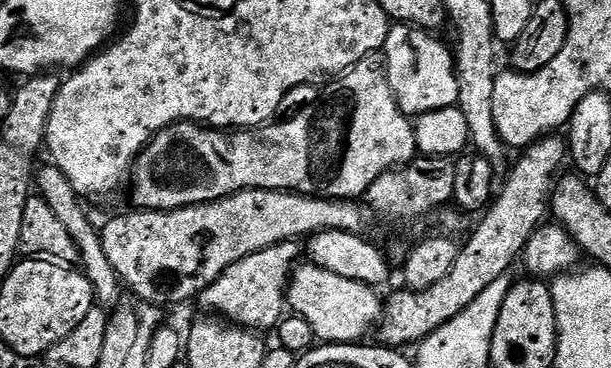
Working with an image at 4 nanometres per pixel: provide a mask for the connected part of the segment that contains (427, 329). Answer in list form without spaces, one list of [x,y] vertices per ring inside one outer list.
[[[547,135],[534,142],[514,165],[506,186],[501,186],[492,204],[485,210],[482,222],[469,234],[470,242],[463,244],[456,255],[456,263],[436,287],[424,291],[401,291],[394,293],[385,302],[380,324],[376,333],[382,336],[381,344],[386,347],[413,346],[432,335],[444,323],[456,319],[480,291],[484,291],[496,279],[507,276],[516,262],[526,252],[526,244],[537,229],[547,220],[552,205],[552,194],[559,176],[558,168],[568,157],[568,145],[561,136]]]

